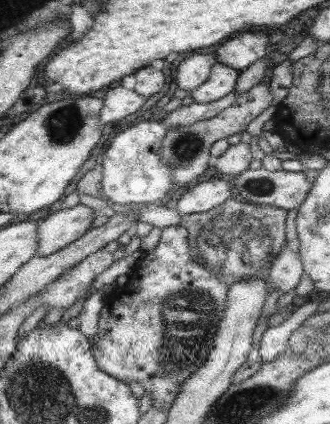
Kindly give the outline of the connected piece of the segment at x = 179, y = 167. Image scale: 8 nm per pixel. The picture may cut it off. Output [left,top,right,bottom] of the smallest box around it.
[160,83,273,187]

